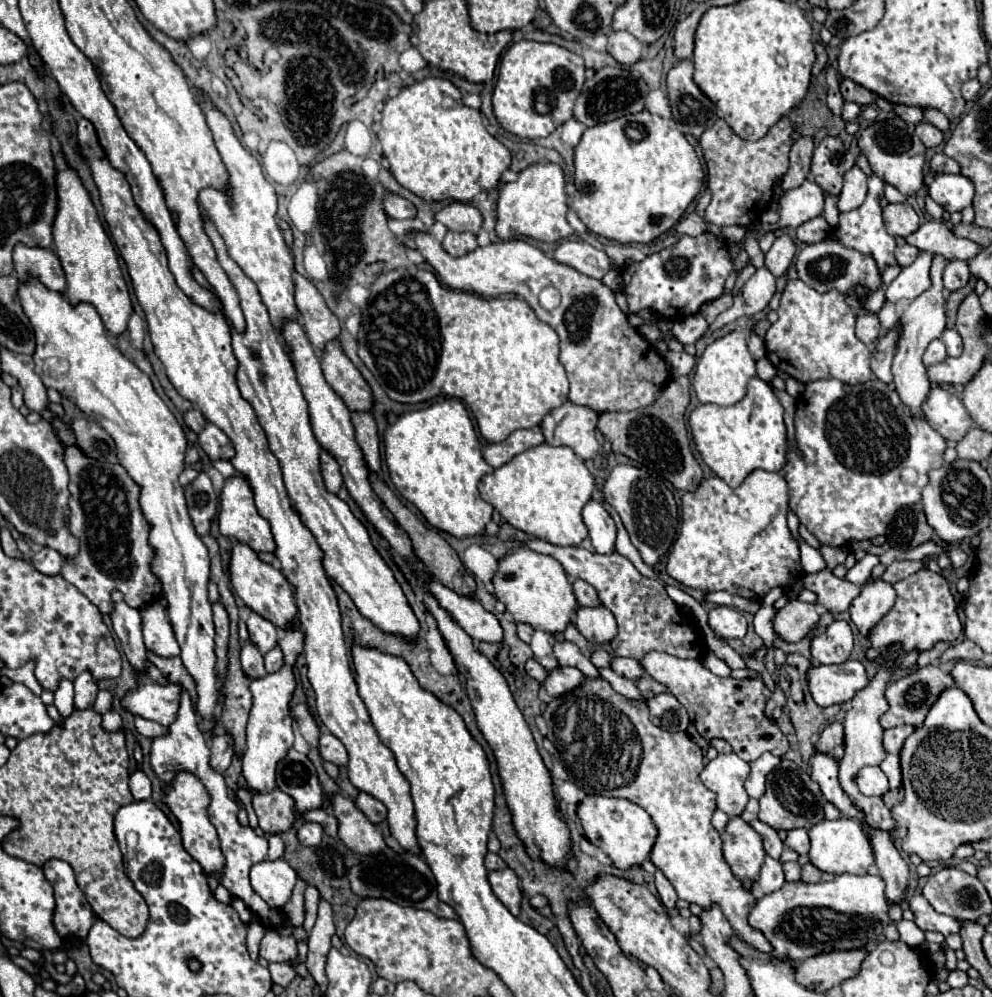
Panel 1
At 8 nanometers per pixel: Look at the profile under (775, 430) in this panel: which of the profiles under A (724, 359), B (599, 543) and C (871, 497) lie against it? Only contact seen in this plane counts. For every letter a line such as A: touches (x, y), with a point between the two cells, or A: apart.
A: touches (728, 405)
B: apart
C: touches (785, 459)

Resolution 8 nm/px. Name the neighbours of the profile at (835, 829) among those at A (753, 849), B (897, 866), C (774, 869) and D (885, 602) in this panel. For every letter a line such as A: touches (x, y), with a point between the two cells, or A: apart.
A: apart
B: touches (873, 852)
C: apart
D: apart

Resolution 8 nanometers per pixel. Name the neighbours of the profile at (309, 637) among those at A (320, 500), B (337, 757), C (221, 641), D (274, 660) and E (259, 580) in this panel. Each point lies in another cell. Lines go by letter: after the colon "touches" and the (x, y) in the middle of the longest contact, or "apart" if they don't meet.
A: touches (272, 453)
B: touches (341, 742)
C: apart
D: apart
E: touches (293, 593)

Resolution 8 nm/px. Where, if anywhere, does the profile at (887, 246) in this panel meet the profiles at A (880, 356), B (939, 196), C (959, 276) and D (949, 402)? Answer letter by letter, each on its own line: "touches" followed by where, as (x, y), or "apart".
A: apart
B: apart
C: apart
D: apart

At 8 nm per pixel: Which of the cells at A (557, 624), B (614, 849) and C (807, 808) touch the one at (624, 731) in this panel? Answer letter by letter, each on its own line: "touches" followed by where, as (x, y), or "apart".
A: apart
B: touches (640, 807)
C: apart

